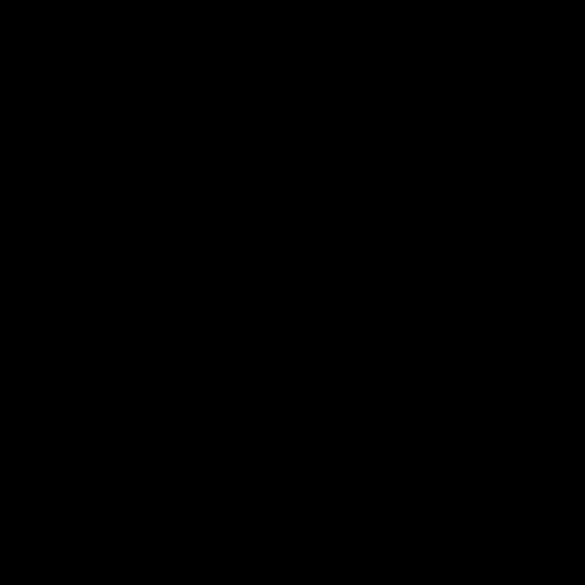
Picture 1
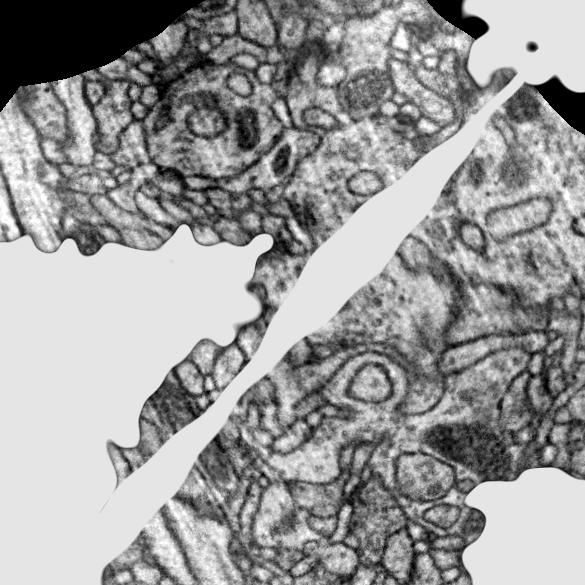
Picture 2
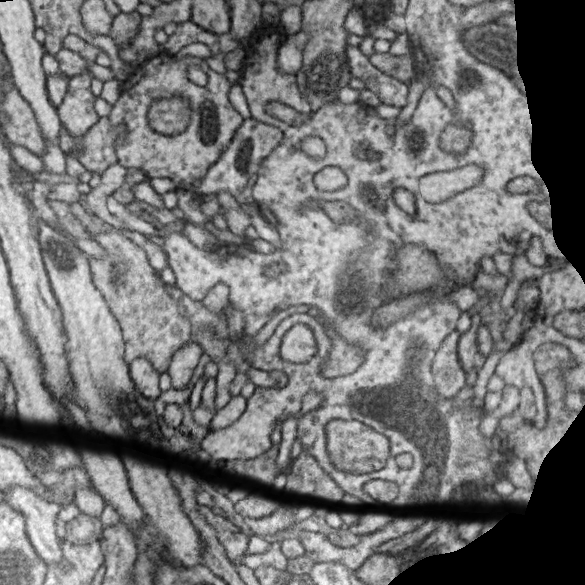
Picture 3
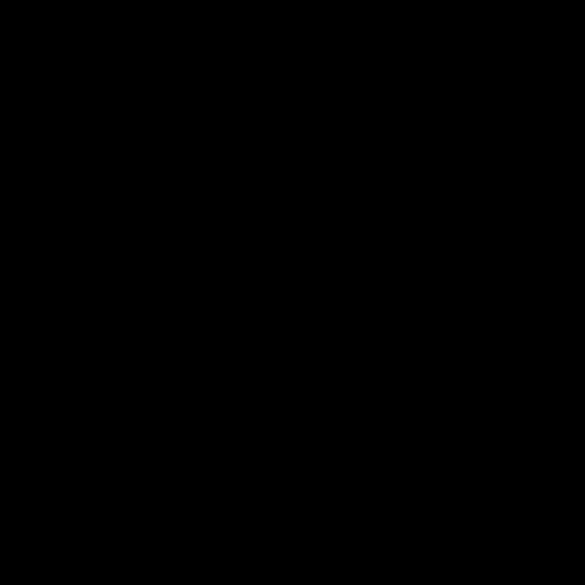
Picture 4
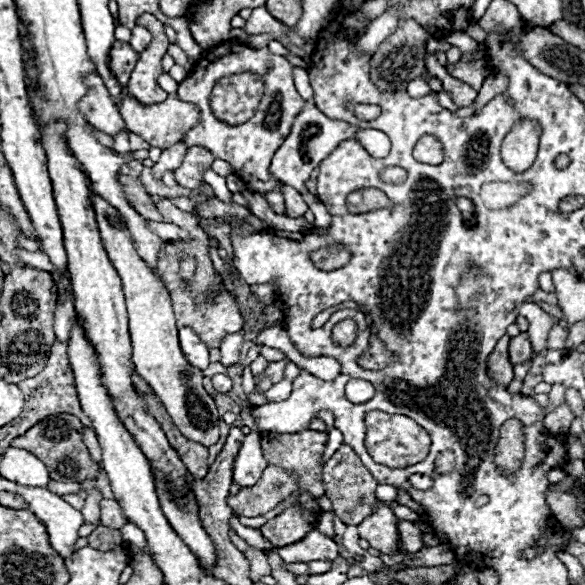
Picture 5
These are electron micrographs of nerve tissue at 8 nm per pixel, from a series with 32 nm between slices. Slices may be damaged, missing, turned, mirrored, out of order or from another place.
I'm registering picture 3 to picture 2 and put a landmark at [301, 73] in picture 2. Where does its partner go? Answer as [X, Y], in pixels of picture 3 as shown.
[257, 61]

